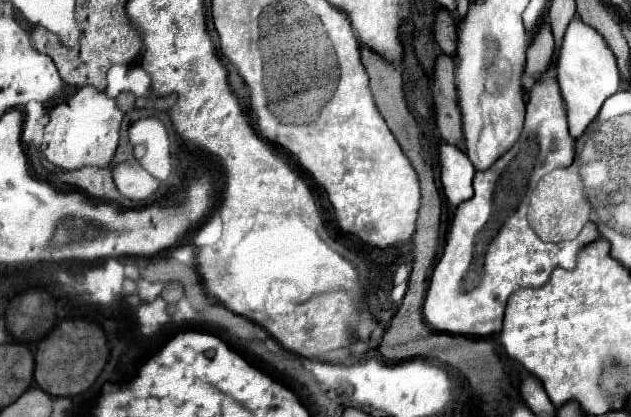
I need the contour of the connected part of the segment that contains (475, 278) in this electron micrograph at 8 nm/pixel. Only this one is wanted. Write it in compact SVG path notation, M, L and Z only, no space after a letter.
M555 69L549 71L531 87L531 97L527 103L527 115L525 115L525 127L515 143L515 147L505 153L491 169L477 171L473 179L475 195L469 201L463 201L451 219L451 227L447 233L447 243L443 247L441 259L433 267L427 293L425 293L425 305L423 305L423 317L431 325L431 329L451 335L491 335L501 331L503 323L503 311L507 305L507 299L519 291L519 289L535 289L543 287L555 267L571 269L575 267L577 253L591 241L599 239L597 227L587 225L573 241L561 241L561 243L545 243L541 241L535 231L527 223L527 203L529 195L535 189L537 181L557 169L557 167L569 167L573 161L573 137L567 131L567 115L563 109L561 91L555 79Z

